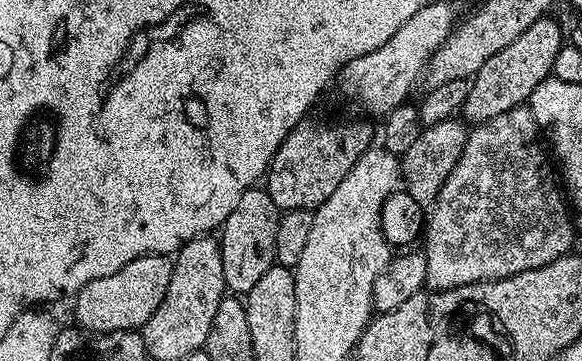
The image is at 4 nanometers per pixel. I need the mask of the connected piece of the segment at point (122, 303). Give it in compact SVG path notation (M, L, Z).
M166 255L142 256L129 266L121 266L117 274L105 274L105 278L97 278L89 282L83 289L73 297L75 304L74 323L80 328L87 329L88 332L130 332L142 329L145 322L161 306L161 298L165 298L165 290L169 290L169 278L171 277L172 261Z

